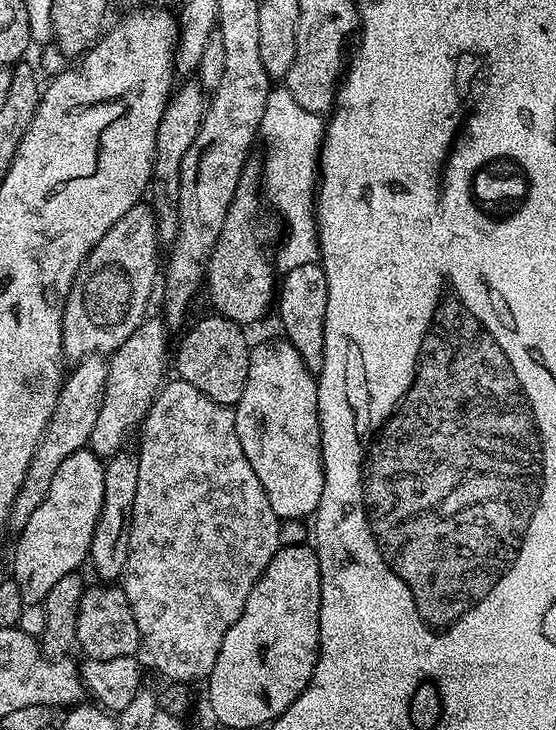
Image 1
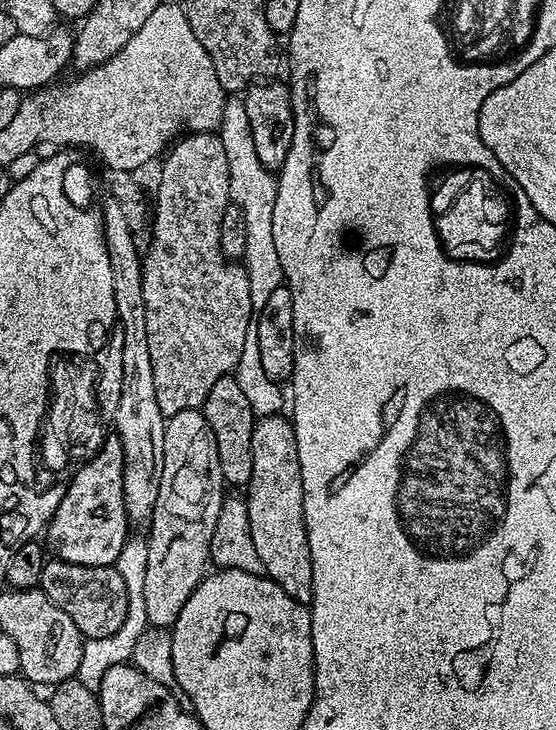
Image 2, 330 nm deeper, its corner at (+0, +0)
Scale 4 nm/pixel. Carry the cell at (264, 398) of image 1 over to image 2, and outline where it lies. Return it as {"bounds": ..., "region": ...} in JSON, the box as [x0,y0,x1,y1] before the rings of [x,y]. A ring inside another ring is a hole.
{"bounds":[246,415,312,606],"region":[[[287,415],[261,416],[254,430],[254,470],[246,486],[250,534],[262,558],[263,575],[274,581],[290,598],[305,606],[312,602],[312,555],[304,521],[302,470],[298,466],[298,438]]]}

